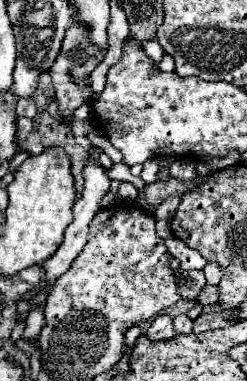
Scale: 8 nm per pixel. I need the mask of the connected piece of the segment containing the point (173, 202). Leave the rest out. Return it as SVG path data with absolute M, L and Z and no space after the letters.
M179 197L165 199L165 201L155 209L155 219L167 219L167 221L171 221L171 219L175 217L177 207L179 207Z

